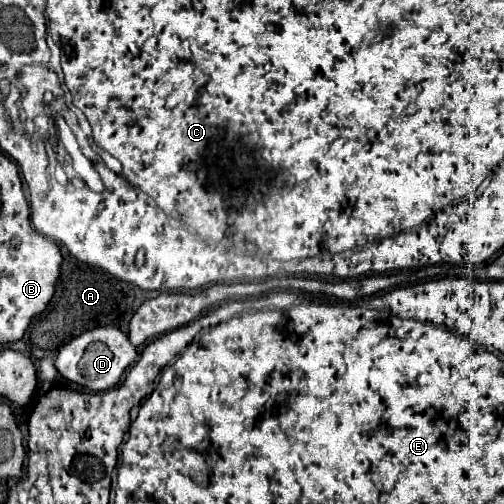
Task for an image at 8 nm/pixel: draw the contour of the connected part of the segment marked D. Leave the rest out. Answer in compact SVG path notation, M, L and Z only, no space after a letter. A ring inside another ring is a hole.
M110 325L110 327L96 327L90 331L84 331L76 339L72 339L68 345L60 349L54 365L66 381L86 387L92 393L100 393L100 391L114 389L120 383L124 371L130 365L134 365L134 361L136 361L134 345L118 327Z

